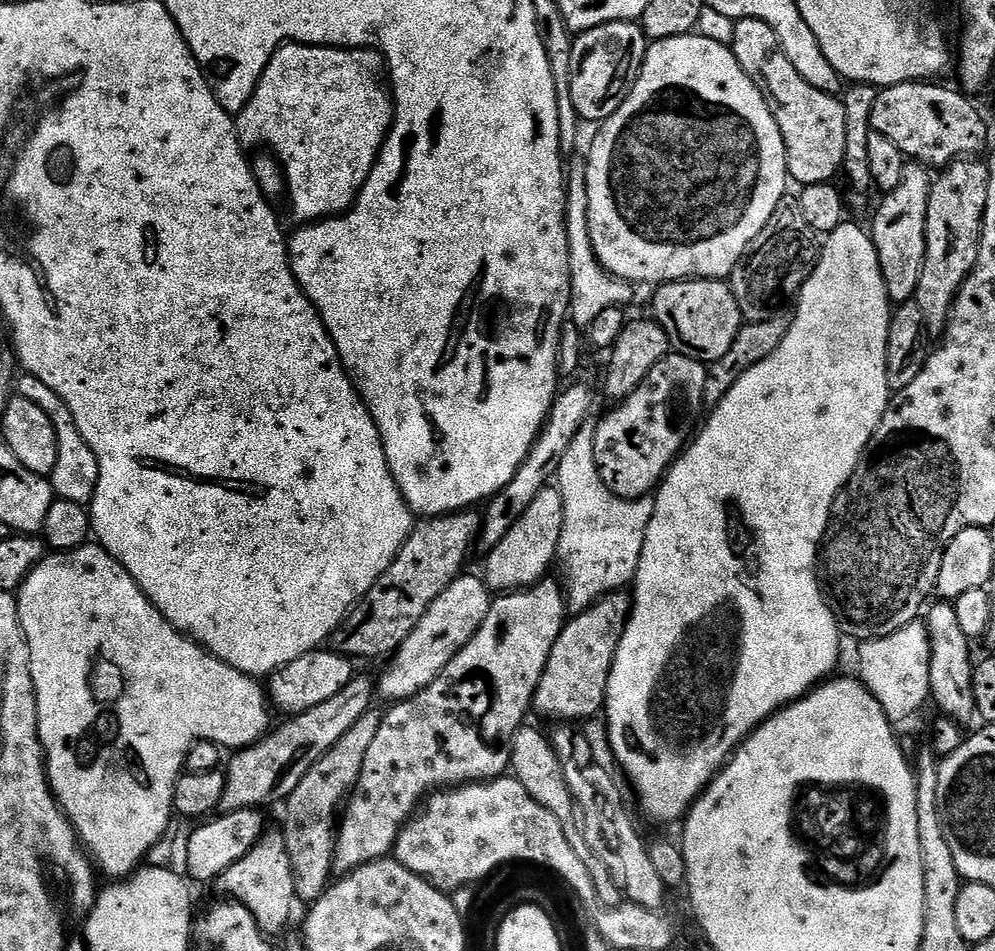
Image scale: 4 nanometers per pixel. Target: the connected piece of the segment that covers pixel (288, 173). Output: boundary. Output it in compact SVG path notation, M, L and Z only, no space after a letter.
M289 42L281 45L271 56L266 70L260 76L259 84L250 102L242 111L235 113L236 137L240 145L246 150L267 149L275 156L284 169L284 183L286 185L286 199L292 203L292 212L300 219L300 222L315 222L327 220L330 216L339 216L348 211L355 204L366 178L370 178L370 170L374 170L380 151L388 137L388 131L392 129L394 115L394 101L389 85L386 83L386 61L374 48L334 48L319 44L297 44Z

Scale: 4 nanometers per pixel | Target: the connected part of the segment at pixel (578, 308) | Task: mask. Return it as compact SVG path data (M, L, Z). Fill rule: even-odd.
M583 159L576 160L567 165L566 168L566 234L570 246L570 290L572 291L572 302L570 305L570 318L574 326L587 330L598 318L598 314L617 307L620 300L628 300L634 291L629 281L610 274L598 262L594 254L594 246L590 238L590 194L588 193L588 166Z

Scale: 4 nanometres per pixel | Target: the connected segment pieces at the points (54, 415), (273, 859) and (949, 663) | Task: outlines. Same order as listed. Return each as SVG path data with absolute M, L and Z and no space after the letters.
M27 374L21 377L20 388L18 380L18 394L22 398L30 398L34 406L43 410L46 418L50 418L50 426L54 426L54 438L58 438L58 462L54 462L50 477L53 493L66 502L91 505L98 486L98 458L94 458L94 450L90 450L86 438L82 438L82 433L74 422L74 414L70 414L70 406L66 406L66 402L62 402L62 398L58 398L58 394L46 386L46 382Z
M265 831L260 840L234 866L222 873L218 887L224 891L225 897L231 898L236 903L246 906L250 914L258 922L260 929L266 934L280 932L292 920L292 907L298 904L294 874L290 866L290 854L286 850L283 831Z
M936 602L936 605L934 604L927 609L929 612L926 617L930 638L930 686L928 687L930 700L933 705L936 703L940 707L939 711L943 715L956 720L961 726L968 726L971 720L977 719L972 681L973 641L966 634L962 634L955 603Z

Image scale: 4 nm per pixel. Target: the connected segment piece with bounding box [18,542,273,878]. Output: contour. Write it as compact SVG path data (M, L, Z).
M95 542L71 548L69 552L53 551L31 572L18 589L20 625L28 643L30 654L30 678L34 682L36 709L38 710L38 734L44 748L44 762L48 774L48 785L56 795L60 808L74 826L77 838L84 845L93 865L101 873L112 878L128 878L146 861L147 854L160 838L168 825L174 820L174 786L184 772L186 754L190 746L199 740L209 740L219 744L224 750L239 750L255 744L269 731L273 713L266 688L255 676L247 676L234 670L224 660L212 656L190 636L185 636L166 617L163 616L146 598L146 594L130 578L130 574L111 556L108 551Z

